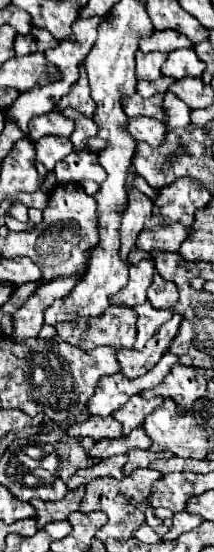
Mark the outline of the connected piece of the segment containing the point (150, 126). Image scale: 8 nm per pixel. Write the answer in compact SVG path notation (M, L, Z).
M129 118L127 120L127 132L133 140L145 140L151 146L159 146L165 136L165 126L155 118Z

